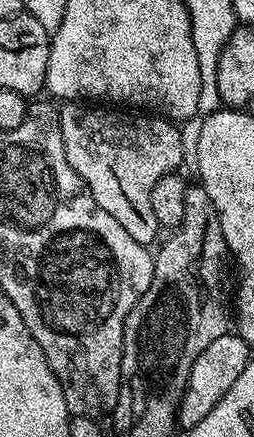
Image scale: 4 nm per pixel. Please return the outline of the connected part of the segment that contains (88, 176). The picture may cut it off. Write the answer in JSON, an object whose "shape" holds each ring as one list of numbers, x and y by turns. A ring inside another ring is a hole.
{"shape":[[64,103,58,109,61,142,65,142,65,158,69,158,69,166,73,166,73,170,77,170,77,174,86,182,97,206,101,206,105,214,113,214,113,218,117,218,121,225,121,230,129,233,129,238,139,244,151,246,156,243,155,235,160,235,161,232,157,218,153,215,153,186,157,178,174,173,175,167,182,162,184,133,179,133,172,121,158,114,135,114,135,117,131,117,122,116,119,112,122,111,112,110,107,106]]}

